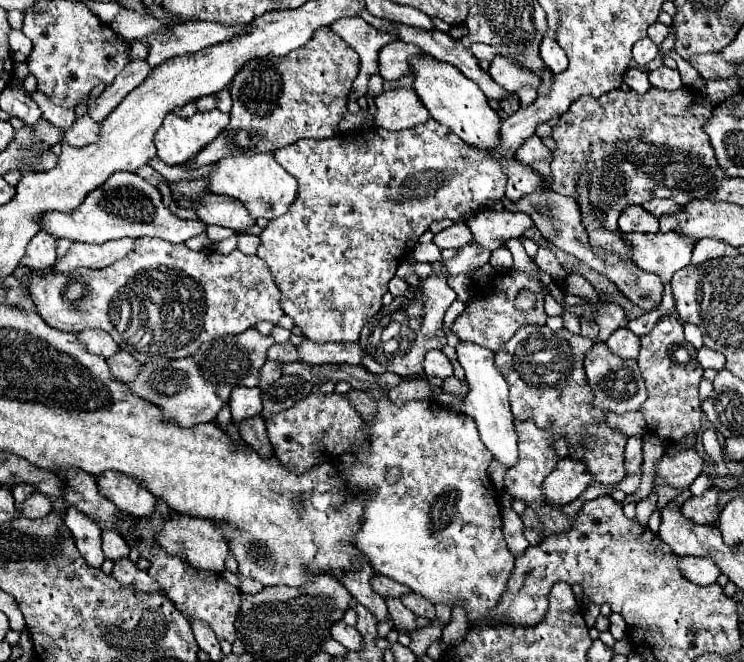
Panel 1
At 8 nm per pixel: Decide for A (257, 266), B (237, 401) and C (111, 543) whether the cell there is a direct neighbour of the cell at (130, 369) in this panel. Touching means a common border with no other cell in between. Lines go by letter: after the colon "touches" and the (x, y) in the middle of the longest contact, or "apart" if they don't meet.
A: touches (133, 356)
B: apart
C: apart

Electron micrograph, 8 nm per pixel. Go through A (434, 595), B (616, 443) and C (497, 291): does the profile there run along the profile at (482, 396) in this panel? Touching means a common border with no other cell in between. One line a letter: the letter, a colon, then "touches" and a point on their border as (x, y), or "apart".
A: touches (478, 433)
B: touches (507, 385)
C: touches (479, 346)

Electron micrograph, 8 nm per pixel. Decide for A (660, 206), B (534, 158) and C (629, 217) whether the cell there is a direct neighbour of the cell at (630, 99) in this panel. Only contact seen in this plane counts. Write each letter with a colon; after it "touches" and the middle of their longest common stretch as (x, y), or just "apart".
A: touches (662, 198)
B: touches (550, 169)
C: touches (623, 210)

